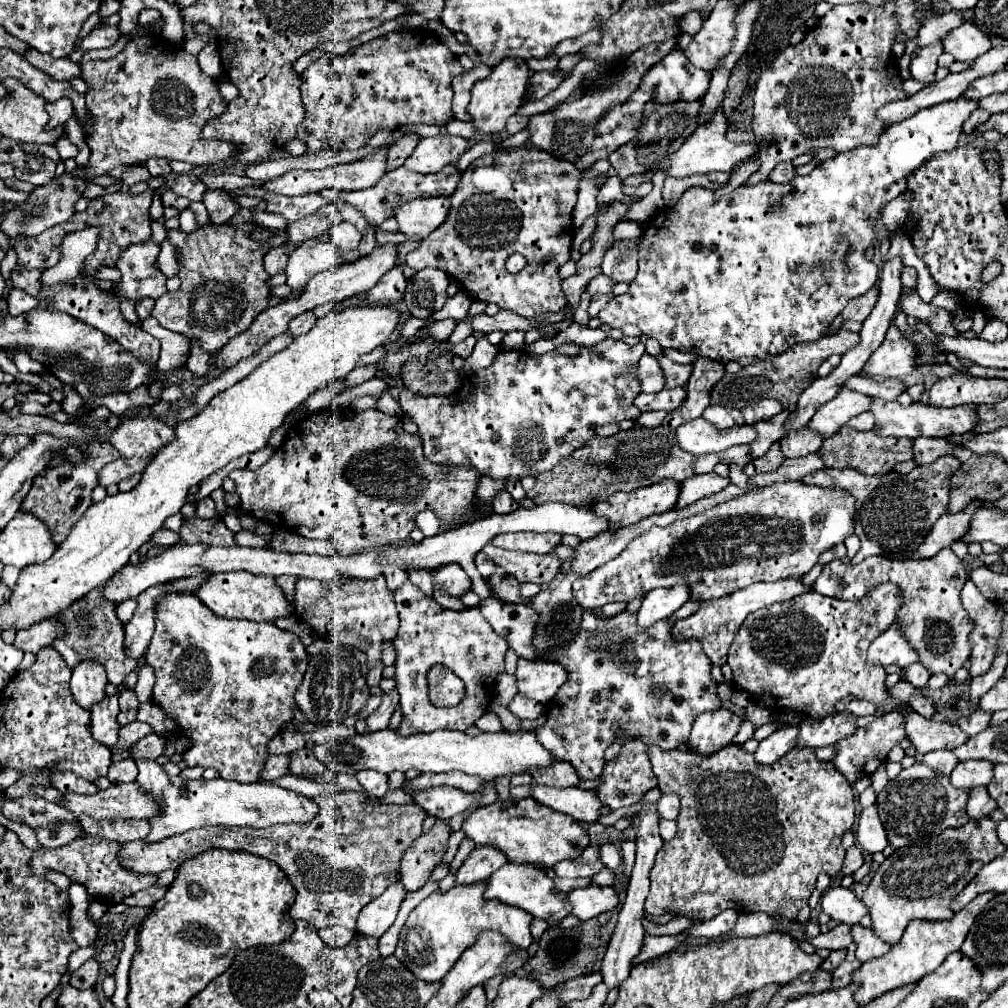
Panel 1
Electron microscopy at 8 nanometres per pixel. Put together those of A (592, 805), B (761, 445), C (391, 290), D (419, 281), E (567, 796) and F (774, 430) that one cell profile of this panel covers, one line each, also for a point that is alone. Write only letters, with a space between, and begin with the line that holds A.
A E
B F
C
D

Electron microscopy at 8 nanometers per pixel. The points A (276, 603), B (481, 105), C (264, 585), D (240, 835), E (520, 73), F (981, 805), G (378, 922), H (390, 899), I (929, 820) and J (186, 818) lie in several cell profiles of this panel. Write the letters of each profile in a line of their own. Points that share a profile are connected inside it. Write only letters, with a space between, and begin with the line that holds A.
A C
B E
D
F
G H
I
J

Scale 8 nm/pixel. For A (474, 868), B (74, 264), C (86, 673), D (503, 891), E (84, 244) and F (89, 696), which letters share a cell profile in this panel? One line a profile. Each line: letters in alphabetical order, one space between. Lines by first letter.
A
B E
C F
D

